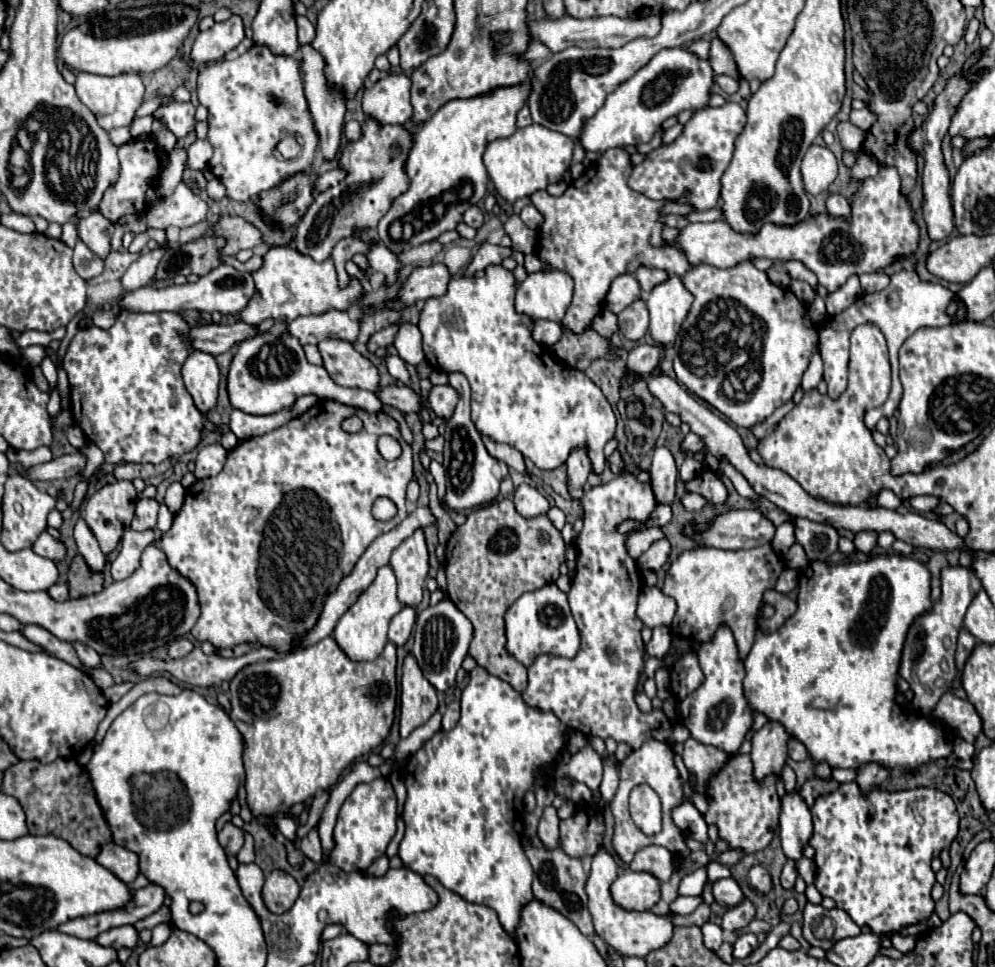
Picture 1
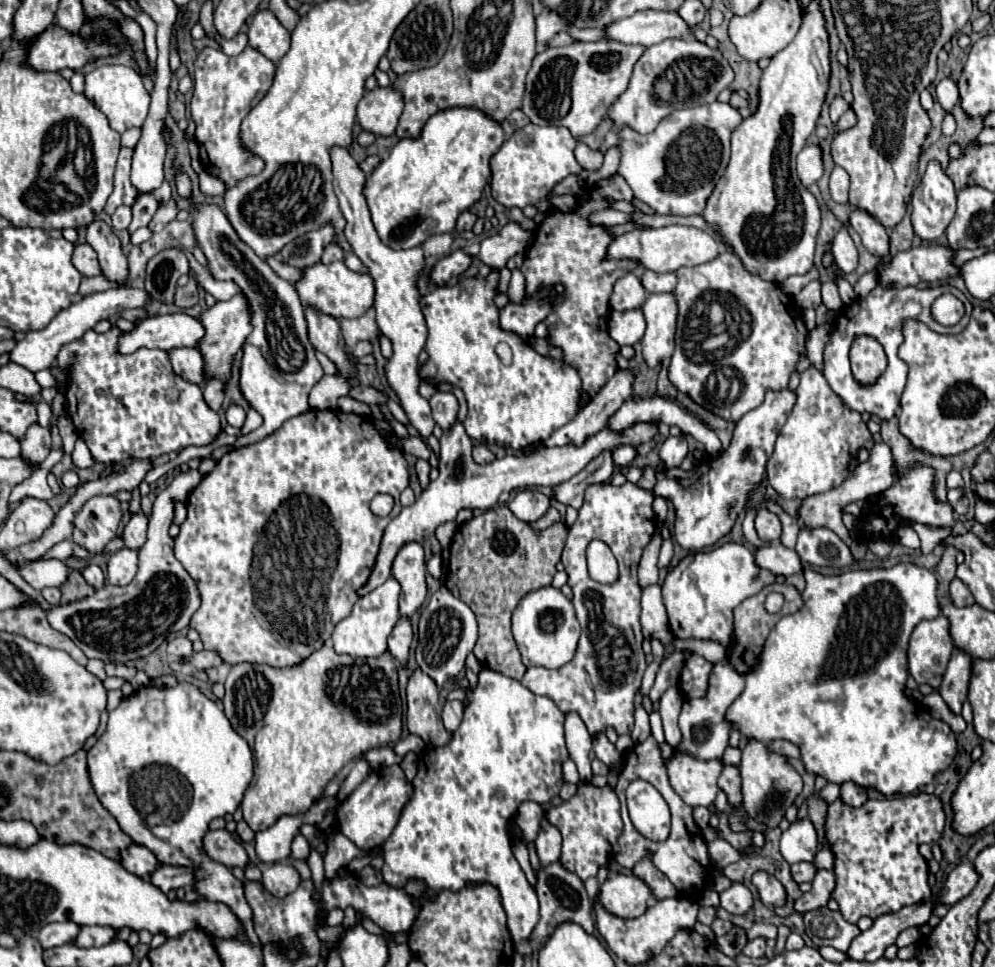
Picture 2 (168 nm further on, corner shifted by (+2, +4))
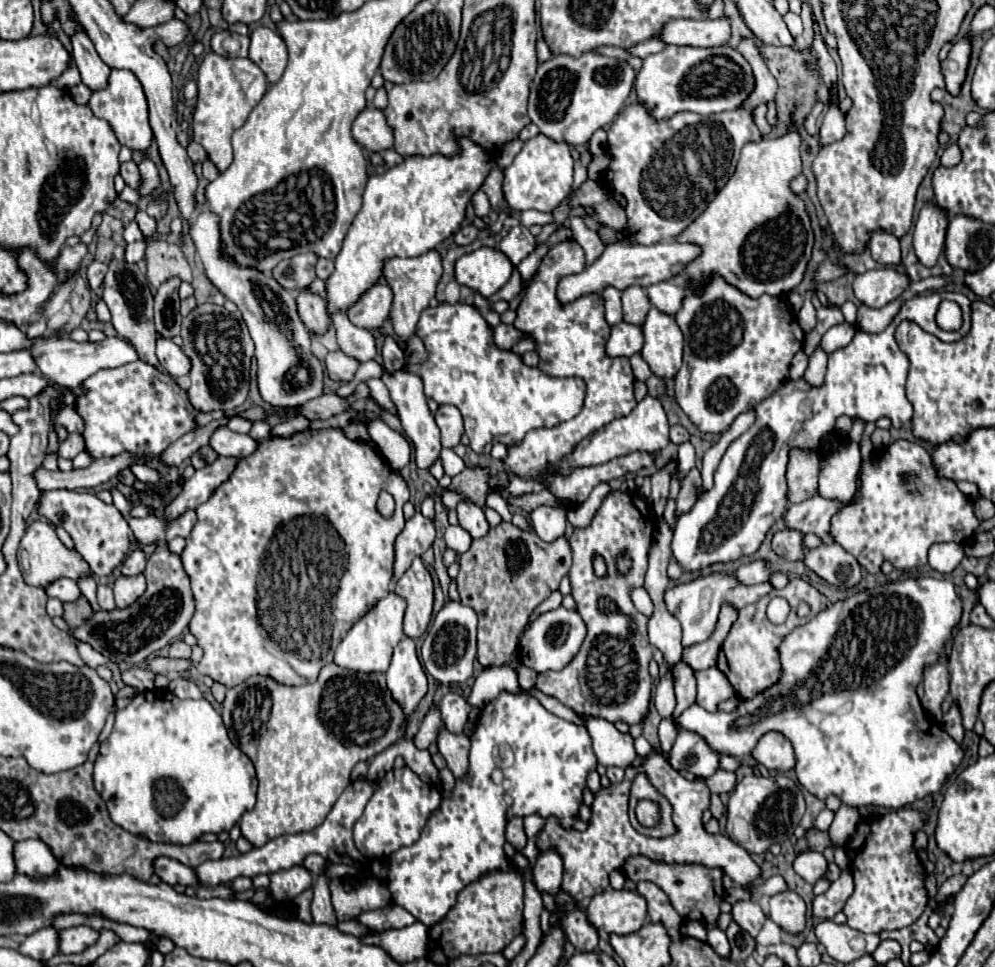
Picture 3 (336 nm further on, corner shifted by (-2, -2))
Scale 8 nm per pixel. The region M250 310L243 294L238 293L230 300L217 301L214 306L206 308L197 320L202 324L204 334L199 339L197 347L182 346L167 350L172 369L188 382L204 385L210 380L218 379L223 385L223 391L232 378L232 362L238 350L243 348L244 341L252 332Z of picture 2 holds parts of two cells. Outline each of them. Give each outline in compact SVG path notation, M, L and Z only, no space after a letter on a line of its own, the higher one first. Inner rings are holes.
M238 293L230 300L217 301L214 306L206 308L197 320L202 324L204 334L199 339L197 350L202 354L204 362L204 381L208 383L210 380L218 379L223 385L223 391L227 388L227 384L232 378L232 362L238 350L243 348L244 341L252 332L250 324L250 310L248 302L243 294Z
M182 346L167 350L172 369L179 376L188 382L204 385L204 362L202 354L197 347Z

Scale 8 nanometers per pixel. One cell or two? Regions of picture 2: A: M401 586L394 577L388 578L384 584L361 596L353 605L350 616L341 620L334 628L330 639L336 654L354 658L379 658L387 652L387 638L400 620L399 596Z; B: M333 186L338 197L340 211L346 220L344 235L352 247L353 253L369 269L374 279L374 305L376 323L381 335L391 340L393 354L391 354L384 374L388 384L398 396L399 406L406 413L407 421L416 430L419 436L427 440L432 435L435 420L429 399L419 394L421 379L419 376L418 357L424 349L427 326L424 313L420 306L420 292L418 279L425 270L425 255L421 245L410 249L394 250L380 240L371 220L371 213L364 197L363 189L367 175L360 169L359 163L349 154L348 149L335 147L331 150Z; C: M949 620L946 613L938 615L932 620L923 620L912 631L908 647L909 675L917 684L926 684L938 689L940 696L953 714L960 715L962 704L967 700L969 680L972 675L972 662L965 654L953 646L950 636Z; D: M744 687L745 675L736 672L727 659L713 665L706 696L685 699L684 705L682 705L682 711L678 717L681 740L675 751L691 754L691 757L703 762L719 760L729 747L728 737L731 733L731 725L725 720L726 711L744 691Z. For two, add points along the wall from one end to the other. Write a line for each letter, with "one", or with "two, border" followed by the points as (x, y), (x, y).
A: one
B: one
C: two, border (955, 648), (950, 654), (938, 689)
D: one

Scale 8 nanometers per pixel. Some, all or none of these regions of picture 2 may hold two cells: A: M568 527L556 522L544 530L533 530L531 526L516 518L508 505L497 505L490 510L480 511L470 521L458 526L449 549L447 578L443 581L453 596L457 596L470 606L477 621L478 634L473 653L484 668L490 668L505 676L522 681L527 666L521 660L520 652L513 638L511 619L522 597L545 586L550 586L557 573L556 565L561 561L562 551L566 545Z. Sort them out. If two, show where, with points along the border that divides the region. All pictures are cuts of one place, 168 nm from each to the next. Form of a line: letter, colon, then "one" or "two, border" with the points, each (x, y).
A: one

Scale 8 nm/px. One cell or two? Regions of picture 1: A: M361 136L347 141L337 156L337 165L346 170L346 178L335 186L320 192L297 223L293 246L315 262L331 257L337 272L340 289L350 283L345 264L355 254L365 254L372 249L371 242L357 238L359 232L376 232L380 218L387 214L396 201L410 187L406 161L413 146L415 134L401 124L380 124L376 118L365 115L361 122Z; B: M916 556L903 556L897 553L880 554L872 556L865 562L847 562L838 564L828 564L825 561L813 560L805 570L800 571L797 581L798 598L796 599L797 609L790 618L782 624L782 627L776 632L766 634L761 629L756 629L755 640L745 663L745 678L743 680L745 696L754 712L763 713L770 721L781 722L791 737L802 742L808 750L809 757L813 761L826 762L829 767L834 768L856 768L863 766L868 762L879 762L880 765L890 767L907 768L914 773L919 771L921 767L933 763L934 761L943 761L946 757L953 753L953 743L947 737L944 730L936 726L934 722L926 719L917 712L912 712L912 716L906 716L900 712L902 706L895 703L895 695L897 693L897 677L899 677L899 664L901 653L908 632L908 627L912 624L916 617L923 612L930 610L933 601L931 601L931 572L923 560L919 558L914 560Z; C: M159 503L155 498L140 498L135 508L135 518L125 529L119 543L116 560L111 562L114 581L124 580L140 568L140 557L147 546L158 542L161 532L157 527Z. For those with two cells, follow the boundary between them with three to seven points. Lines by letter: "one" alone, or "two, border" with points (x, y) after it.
A: two, border (356, 235), (352, 234), (342, 237), (331, 249), (331, 256)
B: one
C: two, border (129, 526), (138, 530), (156, 527)

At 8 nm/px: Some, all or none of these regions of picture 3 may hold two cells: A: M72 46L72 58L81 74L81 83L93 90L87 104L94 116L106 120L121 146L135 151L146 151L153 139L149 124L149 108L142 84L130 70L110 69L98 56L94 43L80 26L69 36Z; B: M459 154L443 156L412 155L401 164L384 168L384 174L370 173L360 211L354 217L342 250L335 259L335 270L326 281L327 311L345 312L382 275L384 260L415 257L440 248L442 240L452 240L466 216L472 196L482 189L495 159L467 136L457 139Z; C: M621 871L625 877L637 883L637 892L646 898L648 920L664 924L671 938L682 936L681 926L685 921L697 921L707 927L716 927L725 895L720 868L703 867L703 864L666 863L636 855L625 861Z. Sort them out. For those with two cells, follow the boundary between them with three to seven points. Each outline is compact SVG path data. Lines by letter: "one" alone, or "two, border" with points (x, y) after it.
A: two, border (111, 69), (106, 85), (93, 91)
B: one
C: two, border (636, 882), (645, 879), (655, 883), (667, 896), (672, 907), (683, 922)

